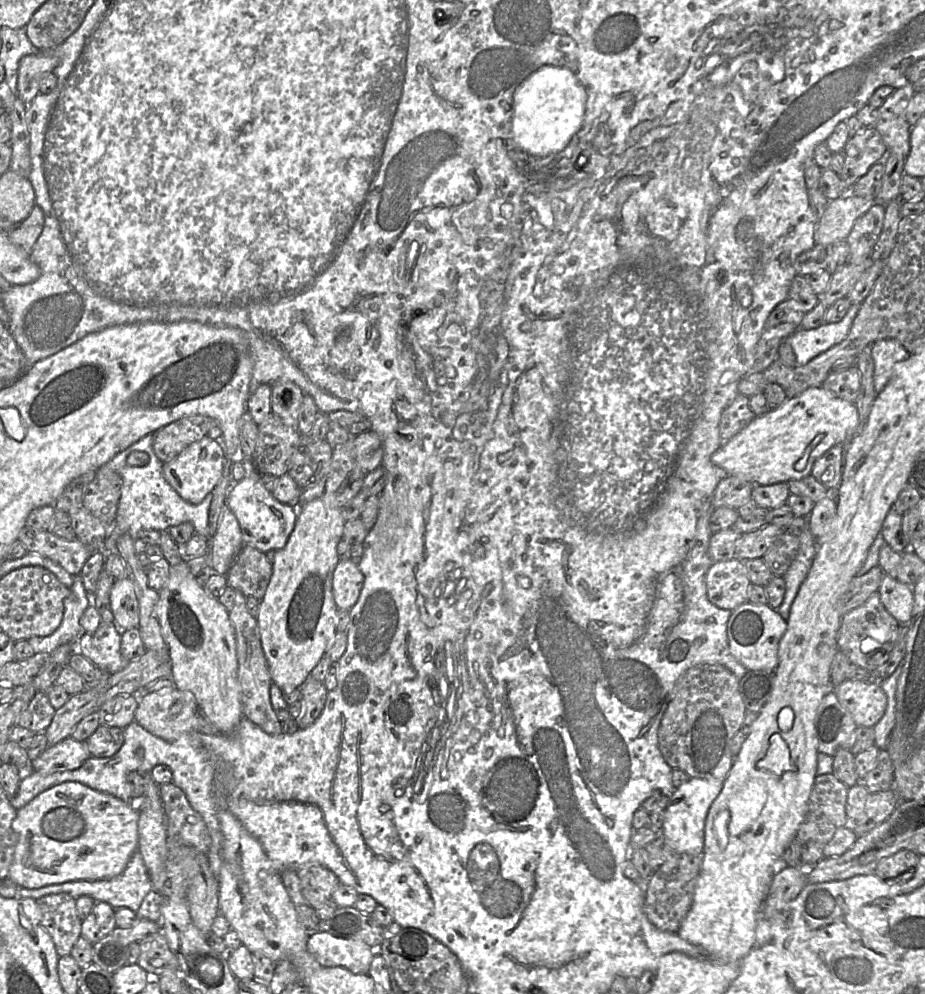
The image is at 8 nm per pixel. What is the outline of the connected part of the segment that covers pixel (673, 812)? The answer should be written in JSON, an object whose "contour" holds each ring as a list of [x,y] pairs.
{"contour":[[[690,778],[689,781],[677,787],[670,796],[670,802],[665,809],[661,834],[667,845],[679,855],[703,853],[708,811],[722,787],[723,780]]]}

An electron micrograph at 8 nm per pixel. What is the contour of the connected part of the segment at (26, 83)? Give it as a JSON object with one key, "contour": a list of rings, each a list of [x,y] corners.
{"contour":[[[50,53],[26,55],[20,61],[16,96],[25,104],[30,104],[39,91],[43,74],[51,73],[58,65],[58,58]]]}

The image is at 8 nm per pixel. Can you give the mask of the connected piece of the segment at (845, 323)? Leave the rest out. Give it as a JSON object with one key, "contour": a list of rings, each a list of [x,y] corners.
{"contour":[[[852,304],[847,314],[840,322],[831,324],[823,323],[822,325],[813,329],[798,329],[793,334],[784,339],[791,345],[795,354],[797,365],[803,366],[807,364],[814,357],[842,342],[848,335],[859,308],[860,304]]]}

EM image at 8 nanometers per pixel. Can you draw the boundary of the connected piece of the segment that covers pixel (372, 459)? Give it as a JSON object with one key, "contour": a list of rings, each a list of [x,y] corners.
{"contour":[[[373,431],[353,436],[354,457],[365,474],[381,467],[383,460],[383,444]]]}

